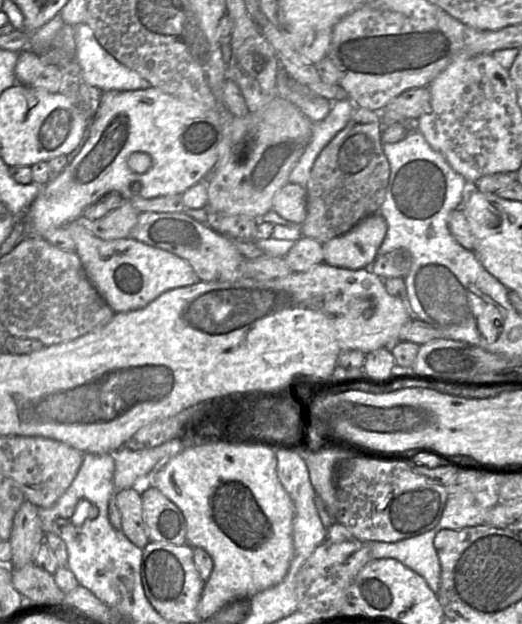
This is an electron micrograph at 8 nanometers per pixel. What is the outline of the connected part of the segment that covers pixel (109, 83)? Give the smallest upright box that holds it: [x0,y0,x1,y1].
[74,23,147,92]

